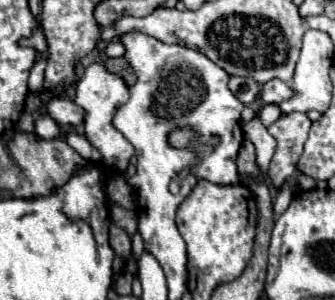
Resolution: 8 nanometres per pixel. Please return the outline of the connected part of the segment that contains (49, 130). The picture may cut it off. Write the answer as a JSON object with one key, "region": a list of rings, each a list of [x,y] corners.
{"region":[[[36,112],[34,114],[34,120],[36,120],[36,134],[40,136],[40,138],[58,138],[58,136],[62,136],[64,134],[64,130],[62,130],[62,126],[58,126],[48,114],[40,114],[40,112]]]}

